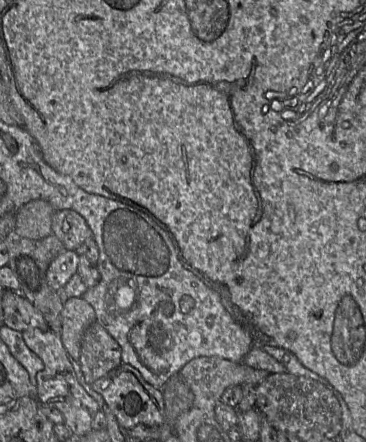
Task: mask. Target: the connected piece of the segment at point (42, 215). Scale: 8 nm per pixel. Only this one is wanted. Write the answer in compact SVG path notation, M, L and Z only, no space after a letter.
M46 200L29 201L16 211L16 233L32 240L51 235L52 215L55 211Z

